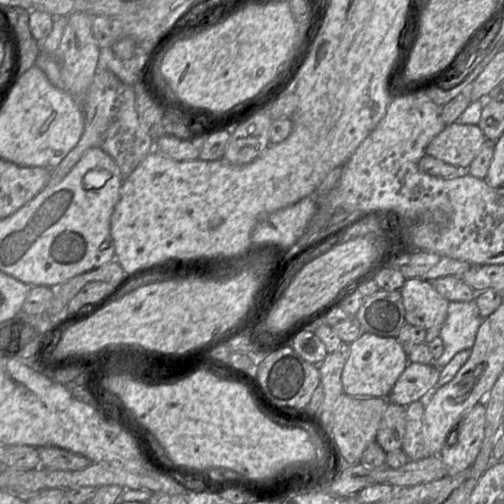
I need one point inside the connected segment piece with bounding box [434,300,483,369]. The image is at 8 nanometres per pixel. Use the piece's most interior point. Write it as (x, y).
(458, 332)

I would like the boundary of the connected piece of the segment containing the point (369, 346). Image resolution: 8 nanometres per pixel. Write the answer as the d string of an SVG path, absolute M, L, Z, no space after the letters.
M364 332L350 345L350 354L342 371L343 392L349 396L366 395L381 397L388 396L396 381L407 367L409 360L396 337L379 337Z

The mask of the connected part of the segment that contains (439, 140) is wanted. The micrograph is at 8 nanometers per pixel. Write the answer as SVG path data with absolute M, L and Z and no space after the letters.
M453 122L432 139L426 154L467 170L477 156L486 137L478 125Z

